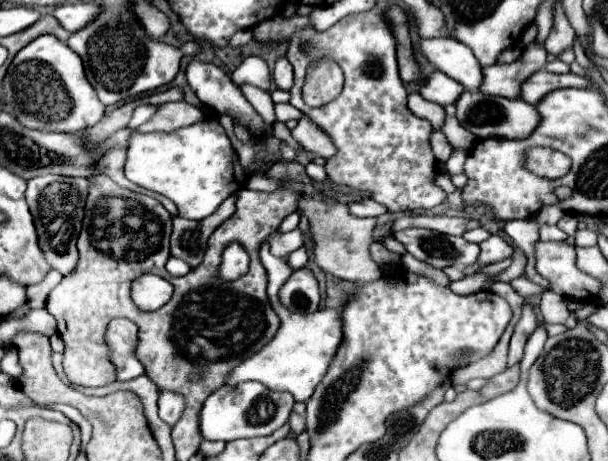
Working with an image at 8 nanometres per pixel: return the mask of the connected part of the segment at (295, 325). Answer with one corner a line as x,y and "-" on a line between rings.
265,240
259,248
259,260
263,264
263,268
269,274
269,300
271,306
275,310
275,314
281,320
281,326
277,330
277,336
263,346
263,350
259,350
255,356
247,358
243,364
239,364
227,384
239,384
239,382
247,382
247,380
257,380
261,384
265,384
271,390
281,390
281,392
291,392
295,396
297,402
305,402
315,386
323,380
323,376
327,374
327,368
331,364
331,358
335,358
335,352
341,344
343,338
343,310
333,310
333,308
323,308
313,312
311,316
295,316
293,312
287,312
287,308
283,308
279,304
279,286
283,286
287,282
287,276
291,276
291,266
287,264
287,258
281,256
273,256
269,252
269,240

